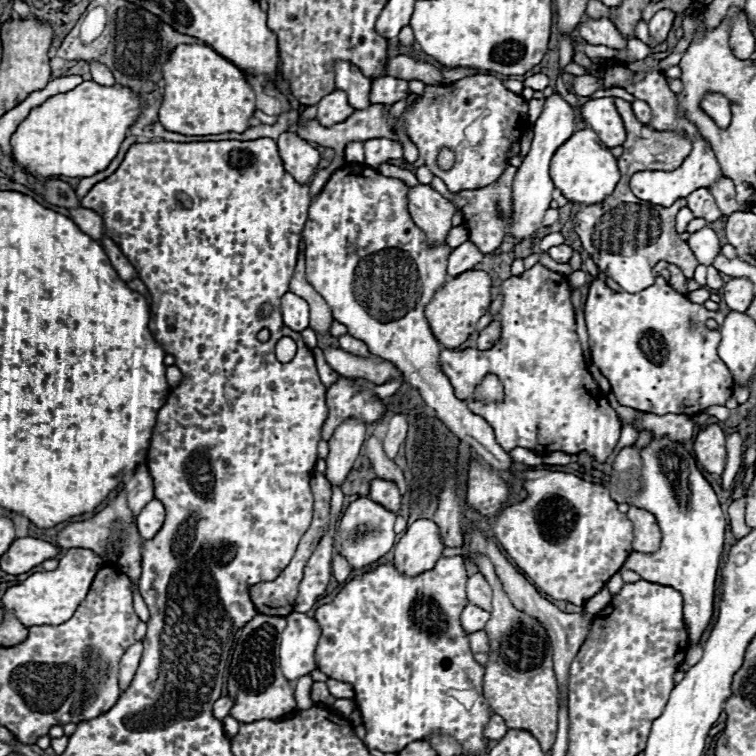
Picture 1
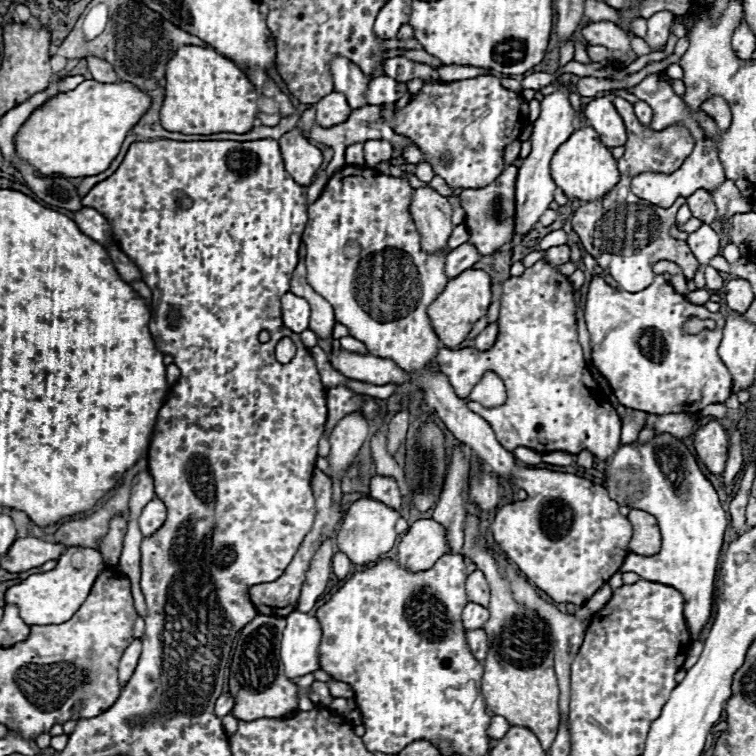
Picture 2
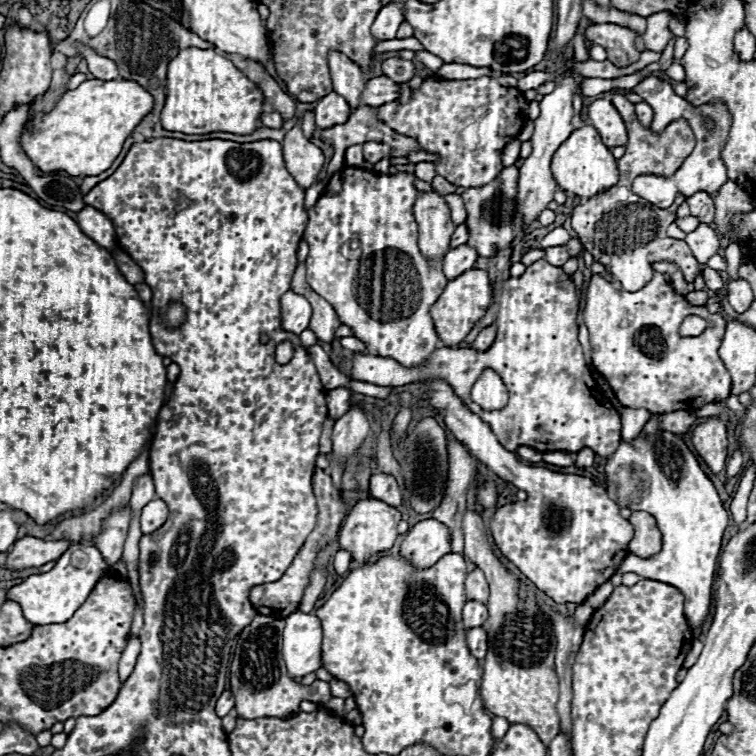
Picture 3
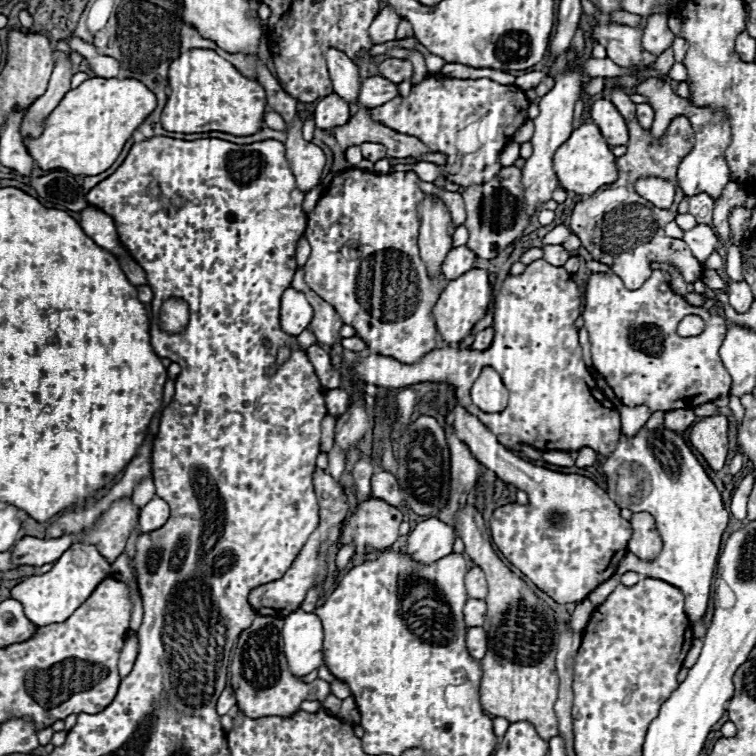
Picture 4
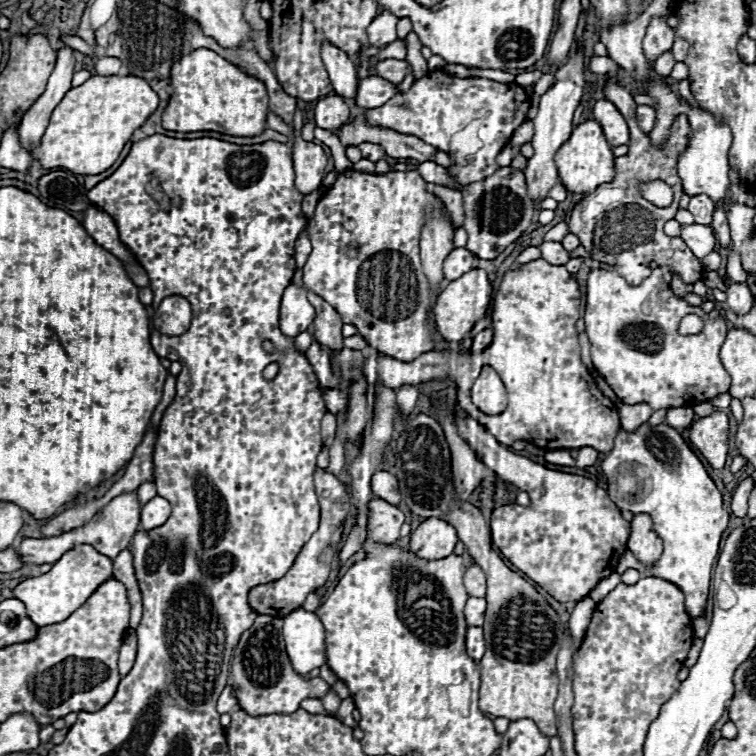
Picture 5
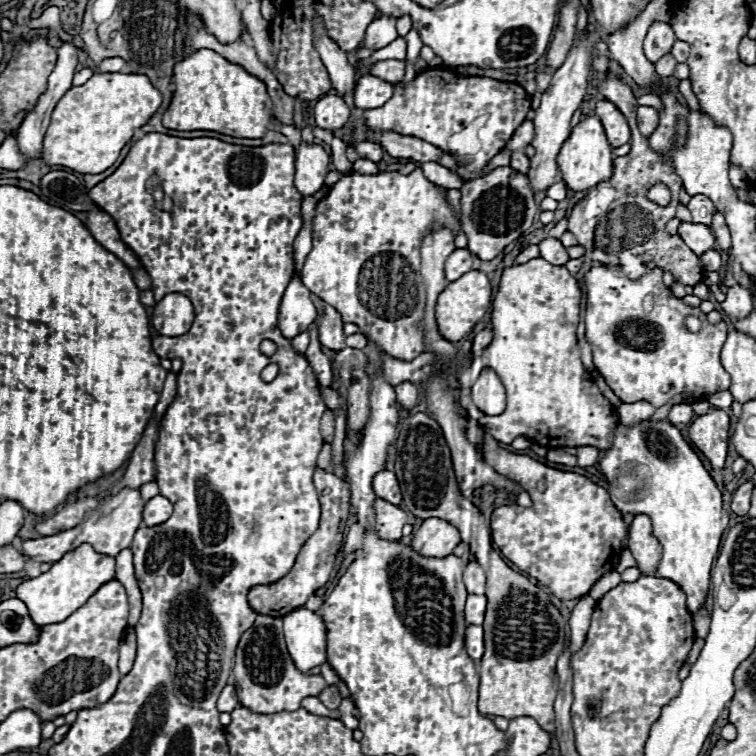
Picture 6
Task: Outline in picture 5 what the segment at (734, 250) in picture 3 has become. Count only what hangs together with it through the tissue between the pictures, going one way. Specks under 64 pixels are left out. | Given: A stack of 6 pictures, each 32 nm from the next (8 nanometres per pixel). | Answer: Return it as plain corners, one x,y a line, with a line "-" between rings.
732,248
729,250
726,272
731,279
738,283
746,283
747,281
747,274
743,270
740,257

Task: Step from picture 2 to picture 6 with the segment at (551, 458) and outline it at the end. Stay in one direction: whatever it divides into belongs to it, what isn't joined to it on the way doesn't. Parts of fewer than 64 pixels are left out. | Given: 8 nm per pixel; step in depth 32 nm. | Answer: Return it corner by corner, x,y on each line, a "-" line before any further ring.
548,450
546,460
556,462
556,464
566,464
566,466
576,466
576,456
568,452
560,452
560,450

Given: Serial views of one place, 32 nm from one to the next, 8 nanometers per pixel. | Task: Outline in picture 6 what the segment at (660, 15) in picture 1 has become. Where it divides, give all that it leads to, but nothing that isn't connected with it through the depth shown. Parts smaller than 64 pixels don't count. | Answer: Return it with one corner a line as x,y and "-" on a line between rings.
656,20
648,28
648,34
644,38
644,54
646,54
646,58
652,58
652,62
656,62
658,58
662,58
664,54
670,52
674,40
676,40
676,36
674,36
674,30
670,28
670,24

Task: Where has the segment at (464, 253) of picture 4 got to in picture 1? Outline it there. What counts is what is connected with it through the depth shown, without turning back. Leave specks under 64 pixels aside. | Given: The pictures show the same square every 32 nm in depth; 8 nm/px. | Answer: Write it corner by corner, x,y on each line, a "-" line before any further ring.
470,242
460,244
448,256
448,276
458,276
466,270
472,270
476,264
482,262
482,258
484,258
482,252
478,252
478,248
474,248
474,244
470,244

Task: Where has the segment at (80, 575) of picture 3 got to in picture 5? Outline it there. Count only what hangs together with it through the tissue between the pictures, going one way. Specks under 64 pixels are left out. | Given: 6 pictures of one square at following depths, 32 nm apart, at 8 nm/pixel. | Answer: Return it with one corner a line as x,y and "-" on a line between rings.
78,544
72,550
64,552
64,556
52,564
50,572
20,582
12,592
14,598
24,602
26,614
36,626
50,626
66,620
108,578
112,578
112,560
96,552
90,544

